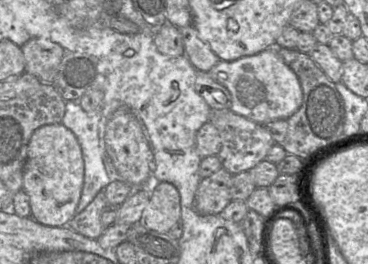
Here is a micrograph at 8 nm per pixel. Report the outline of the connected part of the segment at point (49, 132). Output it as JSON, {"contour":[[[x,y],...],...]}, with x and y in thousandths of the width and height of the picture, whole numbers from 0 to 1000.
{"contour":[[[174,473],[98,489],[76,542],[60,720],[76,739],[84,822],[128,856],[182,856],[207,814],[228,693],[228,610],[207,515]]]}

